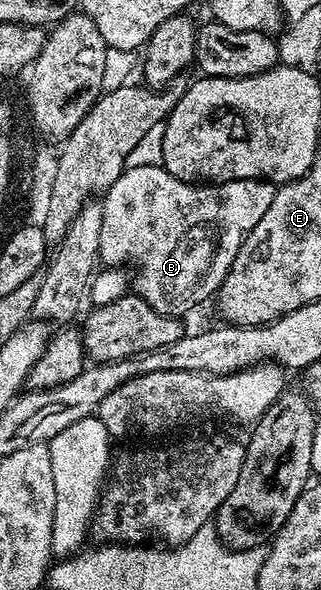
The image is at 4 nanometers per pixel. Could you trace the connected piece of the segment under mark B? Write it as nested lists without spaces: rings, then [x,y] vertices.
[[[161,166],[127,167],[116,179],[115,184],[104,192],[104,198],[106,198],[106,200],[103,199],[101,201],[102,225],[100,226],[100,250],[98,251],[98,259],[106,266],[127,266],[126,264],[134,264],[132,288],[137,296],[144,302],[148,302],[148,306],[152,306],[152,310],[156,310],[162,316],[172,316],[175,318],[185,317],[185,312],[192,311],[197,304],[204,303],[209,296],[211,299],[211,297],[217,293],[219,286],[224,282],[224,278],[232,266],[232,262],[236,262],[236,254],[240,254],[240,246],[244,242],[244,238],[248,238],[248,234],[256,226],[256,222],[260,222],[260,218],[264,218],[264,214],[268,211],[268,206],[272,206],[272,198],[274,197],[275,191],[275,185],[271,184],[269,180],[191,182],[176,178],[167,168]]]

